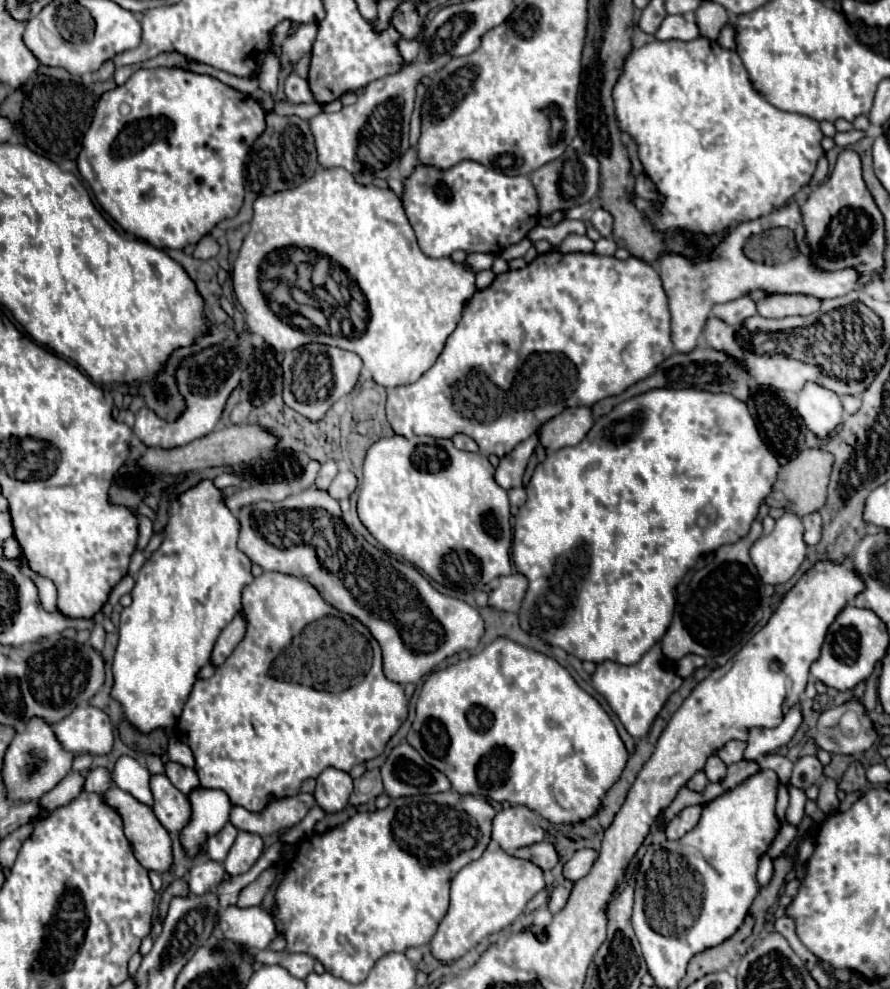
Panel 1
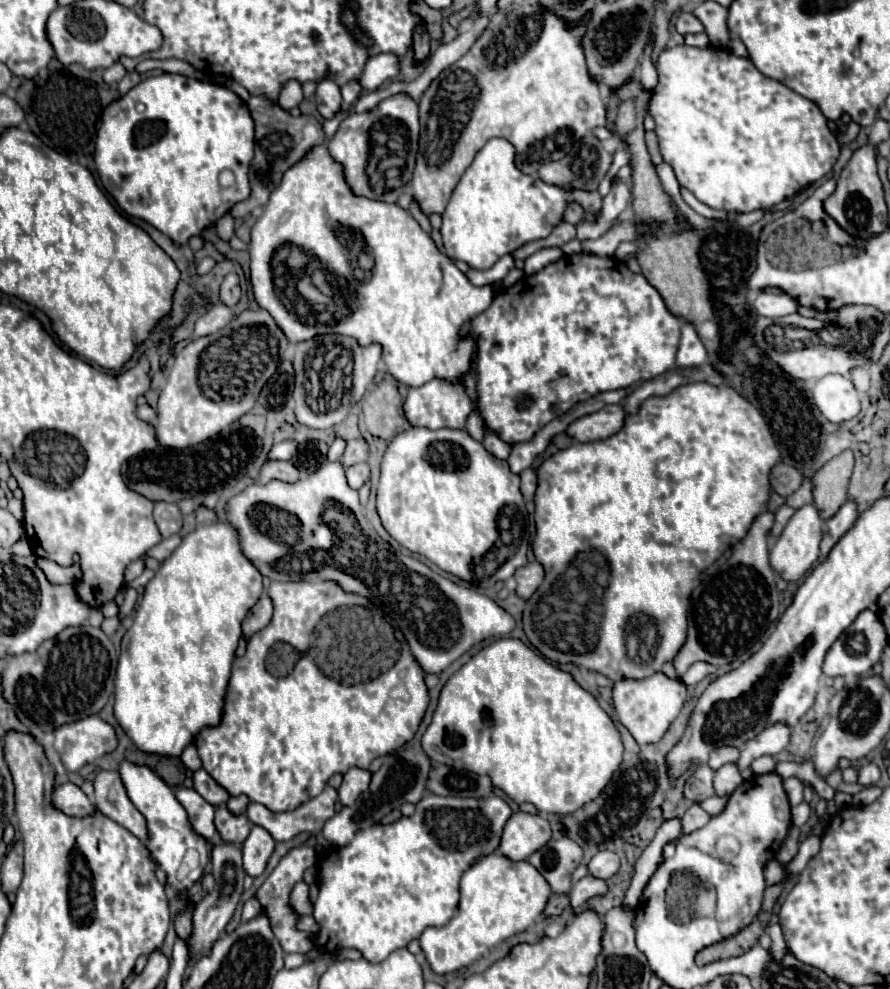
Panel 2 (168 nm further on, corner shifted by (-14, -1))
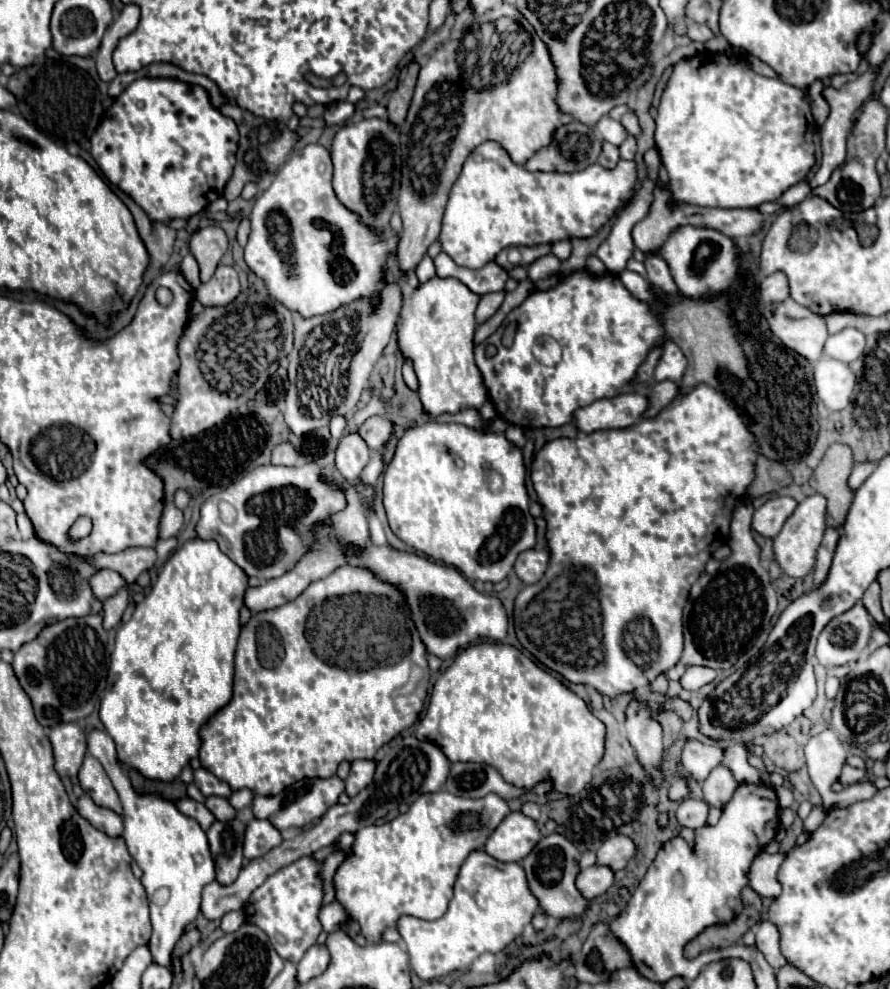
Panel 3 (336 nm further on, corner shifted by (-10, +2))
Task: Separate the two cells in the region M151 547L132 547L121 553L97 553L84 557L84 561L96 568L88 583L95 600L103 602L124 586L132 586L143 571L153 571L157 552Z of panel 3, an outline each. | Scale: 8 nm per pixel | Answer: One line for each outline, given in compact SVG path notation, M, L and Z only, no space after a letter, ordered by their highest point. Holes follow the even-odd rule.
M132 547L121 553L107 554L97 553L84 557L84 561L96 569L111 569L119 573L126 586L136 583L138 576L143 571L153 571L157 561L157 552L151 547Z
M96 569L89 577L88 583L92 589L95 600L103 602L114 595L121 587L126 586L119 573L111 569Z

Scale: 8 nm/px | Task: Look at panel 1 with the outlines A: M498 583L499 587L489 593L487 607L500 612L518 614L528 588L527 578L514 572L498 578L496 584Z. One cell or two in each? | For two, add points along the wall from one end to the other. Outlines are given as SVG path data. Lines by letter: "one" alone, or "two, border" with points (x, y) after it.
A: one

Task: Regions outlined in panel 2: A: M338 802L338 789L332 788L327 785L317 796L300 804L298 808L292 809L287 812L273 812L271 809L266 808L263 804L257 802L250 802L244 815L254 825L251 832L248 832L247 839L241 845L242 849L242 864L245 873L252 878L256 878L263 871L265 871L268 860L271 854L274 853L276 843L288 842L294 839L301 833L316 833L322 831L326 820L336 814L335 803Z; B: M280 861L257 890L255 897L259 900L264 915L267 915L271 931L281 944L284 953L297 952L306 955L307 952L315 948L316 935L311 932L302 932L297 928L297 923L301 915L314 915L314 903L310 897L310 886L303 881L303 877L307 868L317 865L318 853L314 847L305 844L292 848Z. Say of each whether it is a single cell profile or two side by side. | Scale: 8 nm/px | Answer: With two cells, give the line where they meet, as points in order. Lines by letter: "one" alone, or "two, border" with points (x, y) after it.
A: two, border (254, 825), (260, 825), (276, 842)
B: two, border (302, 881), (299, 881), (292, 888), (289, 896), (290, 905), (302, 914)

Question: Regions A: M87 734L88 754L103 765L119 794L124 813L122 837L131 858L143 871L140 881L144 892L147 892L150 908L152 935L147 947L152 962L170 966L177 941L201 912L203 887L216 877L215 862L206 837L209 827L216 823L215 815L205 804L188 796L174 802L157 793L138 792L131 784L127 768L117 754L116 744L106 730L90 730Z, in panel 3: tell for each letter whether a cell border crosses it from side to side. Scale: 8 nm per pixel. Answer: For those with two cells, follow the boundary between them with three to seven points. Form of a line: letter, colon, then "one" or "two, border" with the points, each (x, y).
A: two, border (175, 802), (174, 804), (181, 812), (190, 816), (206, 831)

